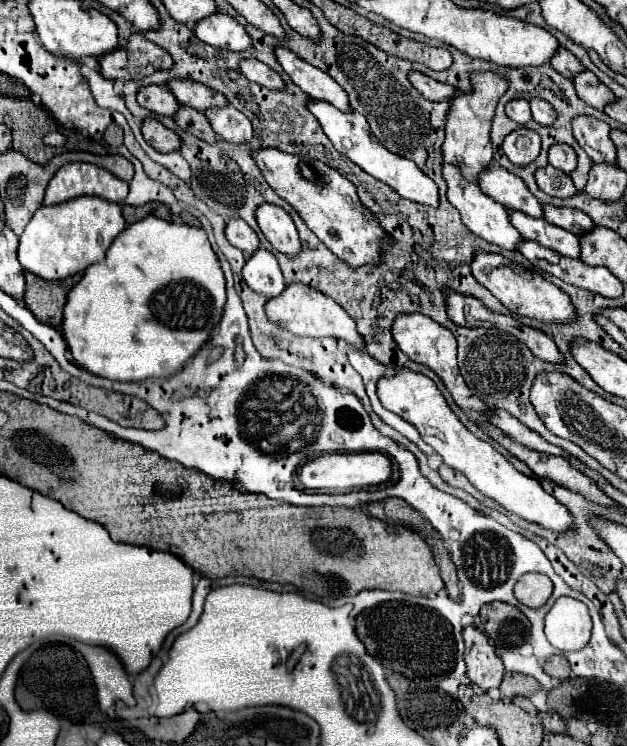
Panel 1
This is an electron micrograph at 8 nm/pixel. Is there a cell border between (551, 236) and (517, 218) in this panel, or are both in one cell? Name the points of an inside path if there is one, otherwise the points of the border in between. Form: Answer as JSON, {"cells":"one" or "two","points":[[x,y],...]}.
{"cells":"one","points":[[552,241],[546,241],[541,230]]}

